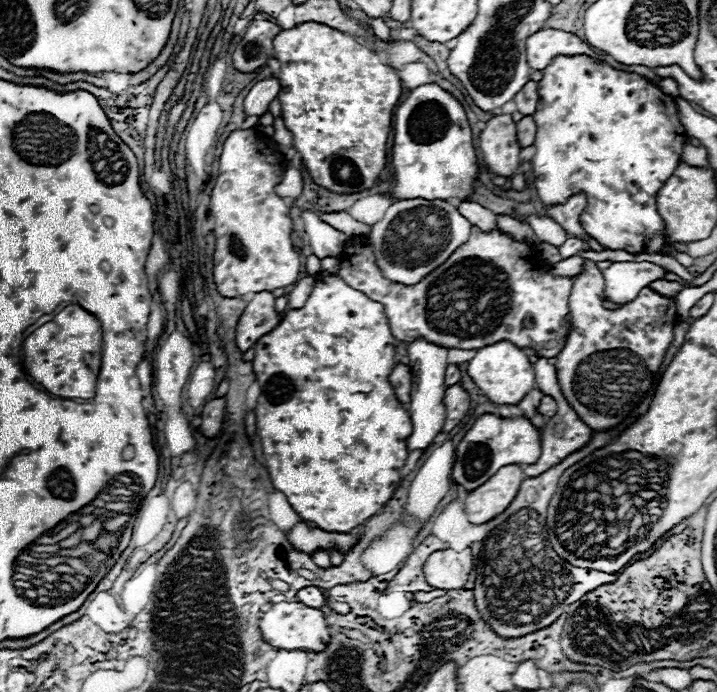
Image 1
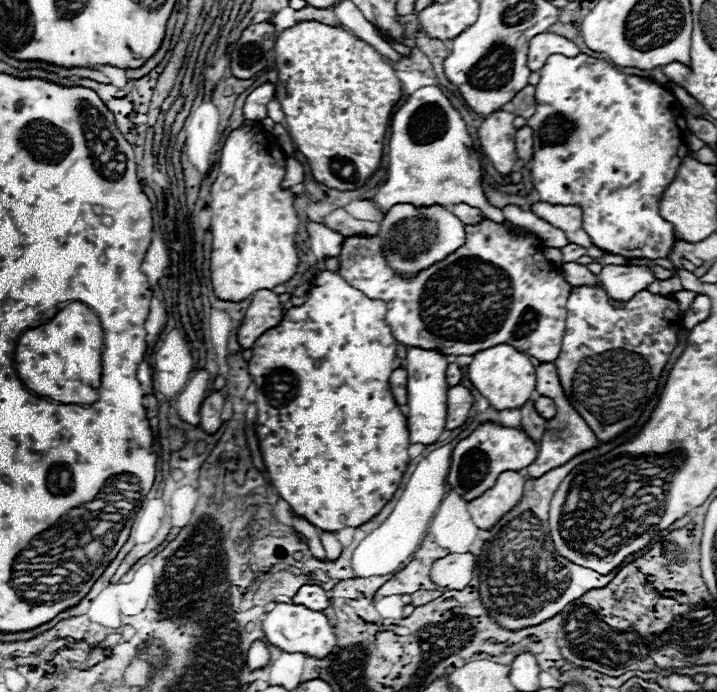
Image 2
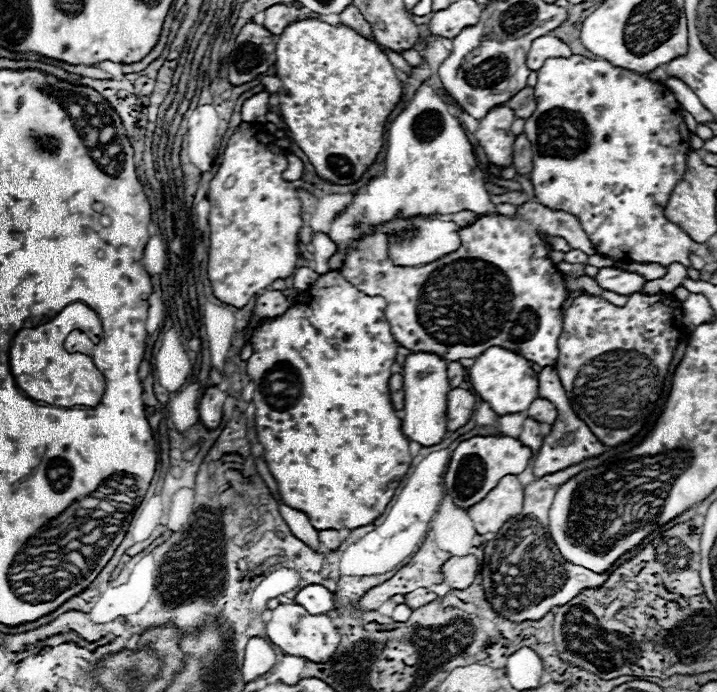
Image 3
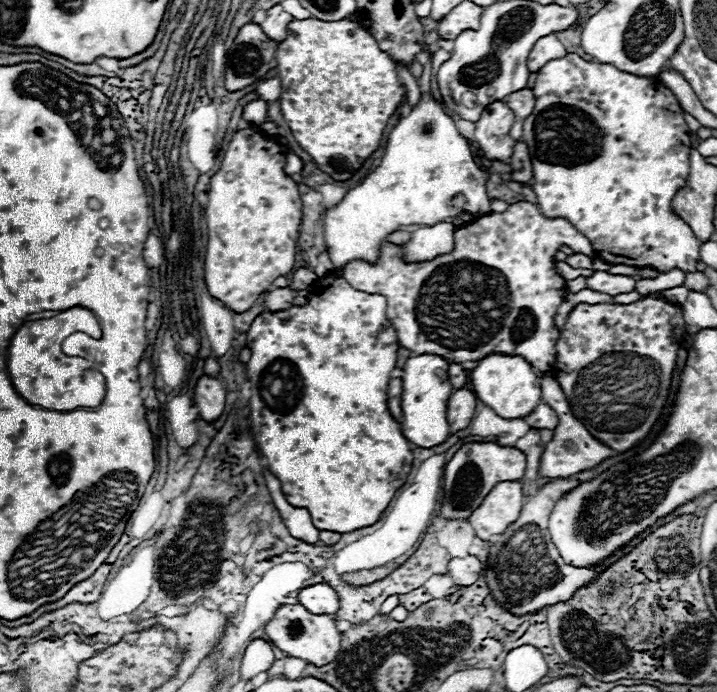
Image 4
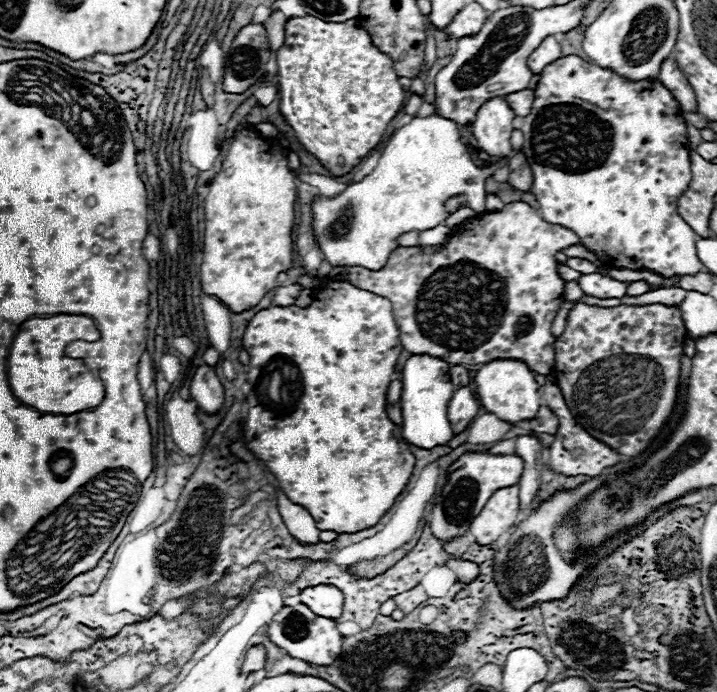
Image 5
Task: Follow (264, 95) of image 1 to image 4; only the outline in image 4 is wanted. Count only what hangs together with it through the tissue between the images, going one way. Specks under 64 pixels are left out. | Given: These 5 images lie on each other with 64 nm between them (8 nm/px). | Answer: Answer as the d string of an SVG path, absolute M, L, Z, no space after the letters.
M254 100L244 108L242 118L246 122L254 122L254 124L264 124L266 122L266 108L268 104L264 100Z

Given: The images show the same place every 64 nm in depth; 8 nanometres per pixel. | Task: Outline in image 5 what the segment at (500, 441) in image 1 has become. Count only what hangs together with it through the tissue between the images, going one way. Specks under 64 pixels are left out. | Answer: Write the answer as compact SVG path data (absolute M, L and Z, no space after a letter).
M468 452L462 454L450 468L448 468L448 480L436 498L436 506L432 508L432 520L430 530L432 536L436 536L440 542L450 542L470 530L472 518L476 518L492 492L496 488L506 488L512 484L518 484L524 470L524 460L516 454L506 456L488 456L488 452Z

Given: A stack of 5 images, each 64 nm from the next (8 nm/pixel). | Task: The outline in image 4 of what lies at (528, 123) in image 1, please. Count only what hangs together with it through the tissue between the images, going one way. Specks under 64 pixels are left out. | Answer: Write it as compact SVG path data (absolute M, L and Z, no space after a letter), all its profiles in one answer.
M516 142L514 154L510 156L510 168L512 168L512 182L518 184L530 184L532 180L532 162L528 154L528 146L524 142Z

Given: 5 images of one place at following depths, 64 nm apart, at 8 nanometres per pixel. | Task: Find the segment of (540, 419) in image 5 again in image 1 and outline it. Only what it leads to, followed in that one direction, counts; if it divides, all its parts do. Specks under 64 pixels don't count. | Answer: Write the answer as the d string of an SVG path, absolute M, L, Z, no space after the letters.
M544 396L538 404L538 412L546 418L552 418L556 414L556 400L552 396Z

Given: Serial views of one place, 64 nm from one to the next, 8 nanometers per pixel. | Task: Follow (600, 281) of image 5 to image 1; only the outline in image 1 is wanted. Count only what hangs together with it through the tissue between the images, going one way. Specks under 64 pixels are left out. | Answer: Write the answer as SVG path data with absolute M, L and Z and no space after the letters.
M616 262L610 264L604 274L606 296L614 304L628 304L638 296L642 288L664 276L664 268L650 262Z

